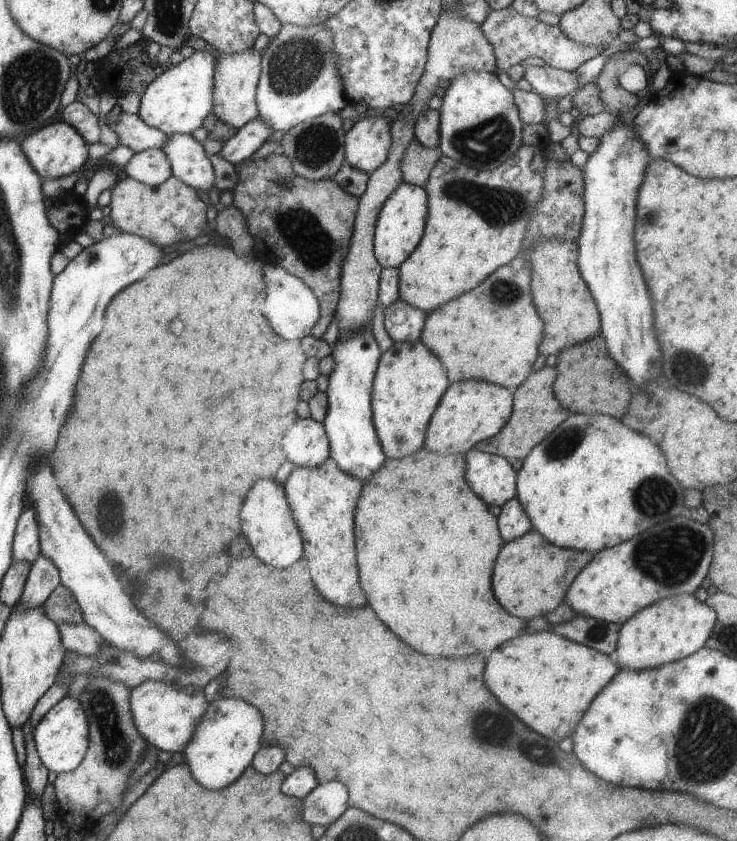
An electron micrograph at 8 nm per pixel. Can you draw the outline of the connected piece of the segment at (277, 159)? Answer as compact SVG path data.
M276 151L265 158L258 160L247 158L233 166L236 182L230 190L232 205L241 211L246 220L248 233L253 241L251 250L253 256L263 260L263 264L273 262L273 265L283 267L283 270L296 276L310 288L317 299L319 316L309 335L321 339L336 310L340 270L348 253L359 197L345 192L332 178L314 181L300 177L291 166L290 160Z

